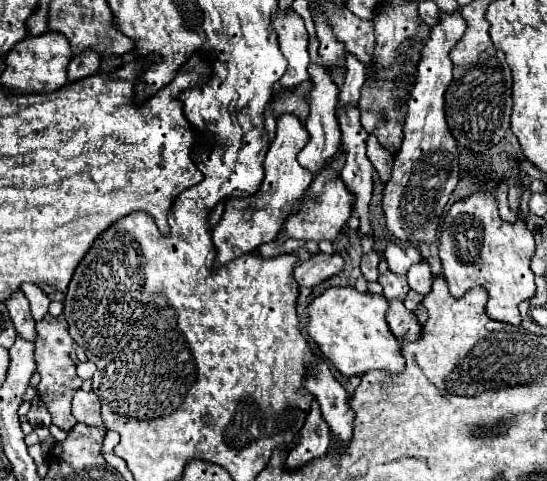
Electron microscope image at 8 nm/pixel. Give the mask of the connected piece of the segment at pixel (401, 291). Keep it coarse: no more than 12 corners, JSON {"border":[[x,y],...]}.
{"border":[[390,274],[378,278],[388,300],[404,300],[410,288],[406,278]]}

